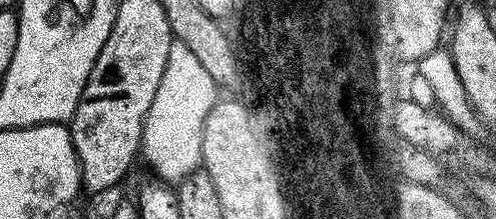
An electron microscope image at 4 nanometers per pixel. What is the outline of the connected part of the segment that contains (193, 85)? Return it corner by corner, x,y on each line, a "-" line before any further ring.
174,40
140,139
140,153
149,161
150,168
161,177
158,179
162,183
180,184
190,174
198,173
202,165
203,124
207,124
207,116
219,100
217,93
217,82
211,80
207,68
199,64
199,59
191,52
191,48

